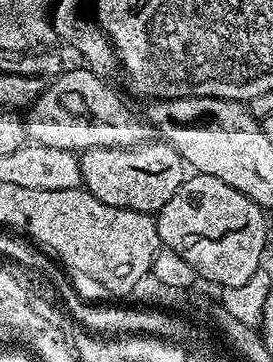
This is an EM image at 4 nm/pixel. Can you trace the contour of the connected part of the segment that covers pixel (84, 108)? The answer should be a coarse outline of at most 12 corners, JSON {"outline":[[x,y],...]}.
{"outline":[[88,67],[66,68],[28,106],[36,144],[130,149],[151,137]]}

